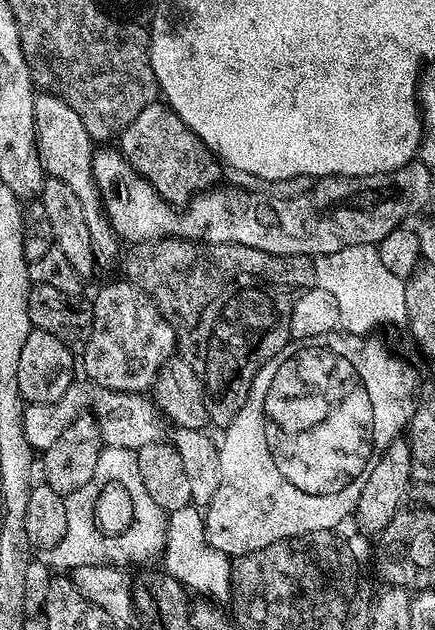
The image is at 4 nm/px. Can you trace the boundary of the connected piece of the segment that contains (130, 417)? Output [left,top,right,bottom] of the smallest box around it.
[24,381,166,453]

